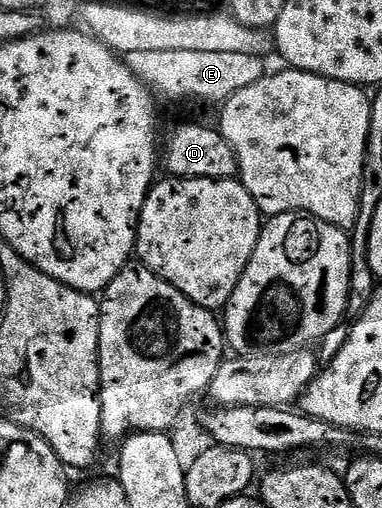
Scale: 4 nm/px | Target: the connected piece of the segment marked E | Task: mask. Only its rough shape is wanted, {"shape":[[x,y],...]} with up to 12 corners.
{"shape":[[130,52],[129,70],[172,98],[221,104],[265,77],[240,52]]}

